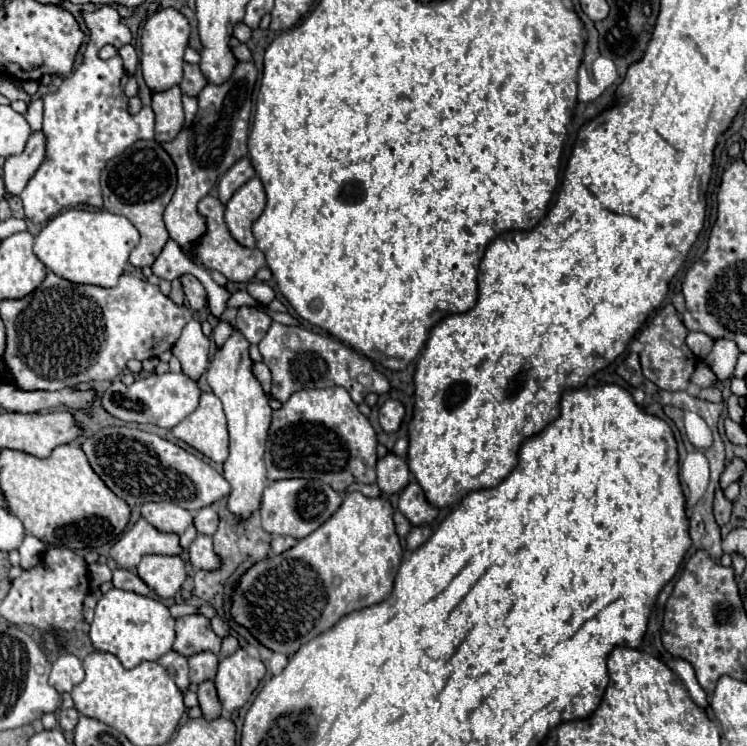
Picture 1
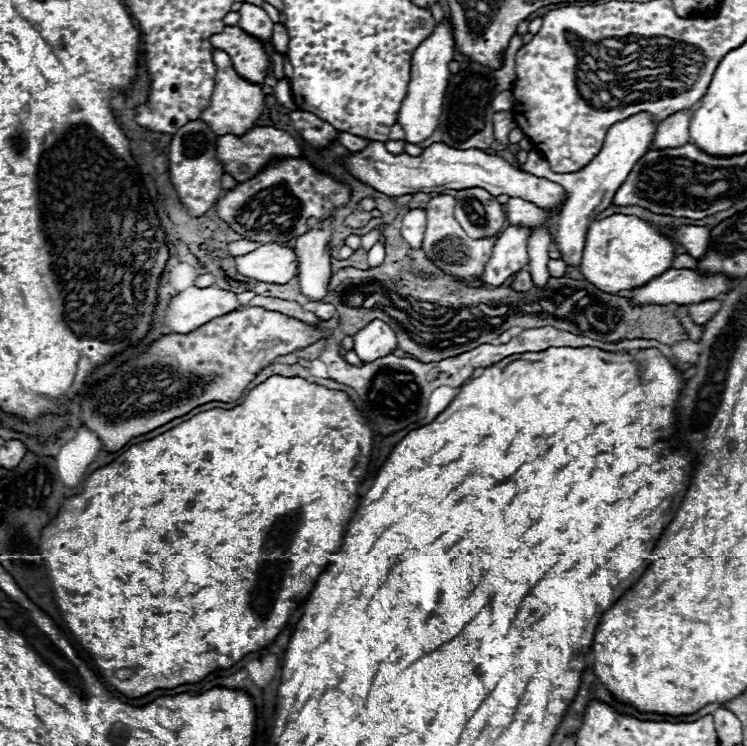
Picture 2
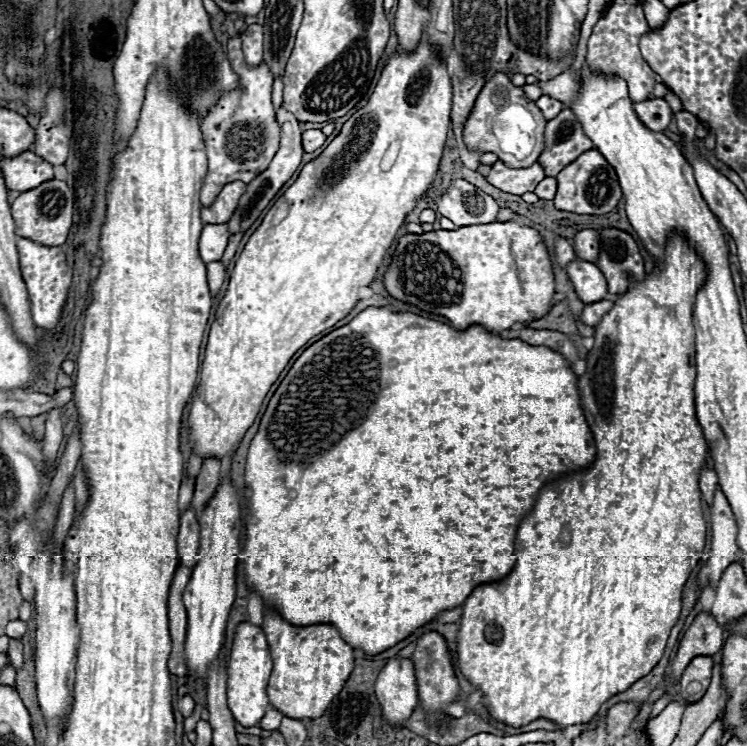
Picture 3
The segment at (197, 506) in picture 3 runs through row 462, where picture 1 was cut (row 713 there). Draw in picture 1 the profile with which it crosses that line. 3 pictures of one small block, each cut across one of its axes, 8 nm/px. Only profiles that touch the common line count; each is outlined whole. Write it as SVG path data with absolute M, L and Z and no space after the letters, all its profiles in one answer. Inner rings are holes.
M212 680L208 682L202 682L198 686L198 702L200 702L200 710L202 710L202 716L206 720L214 720L220 716L220 700L218 700L218 694L216 694L216 686Z

